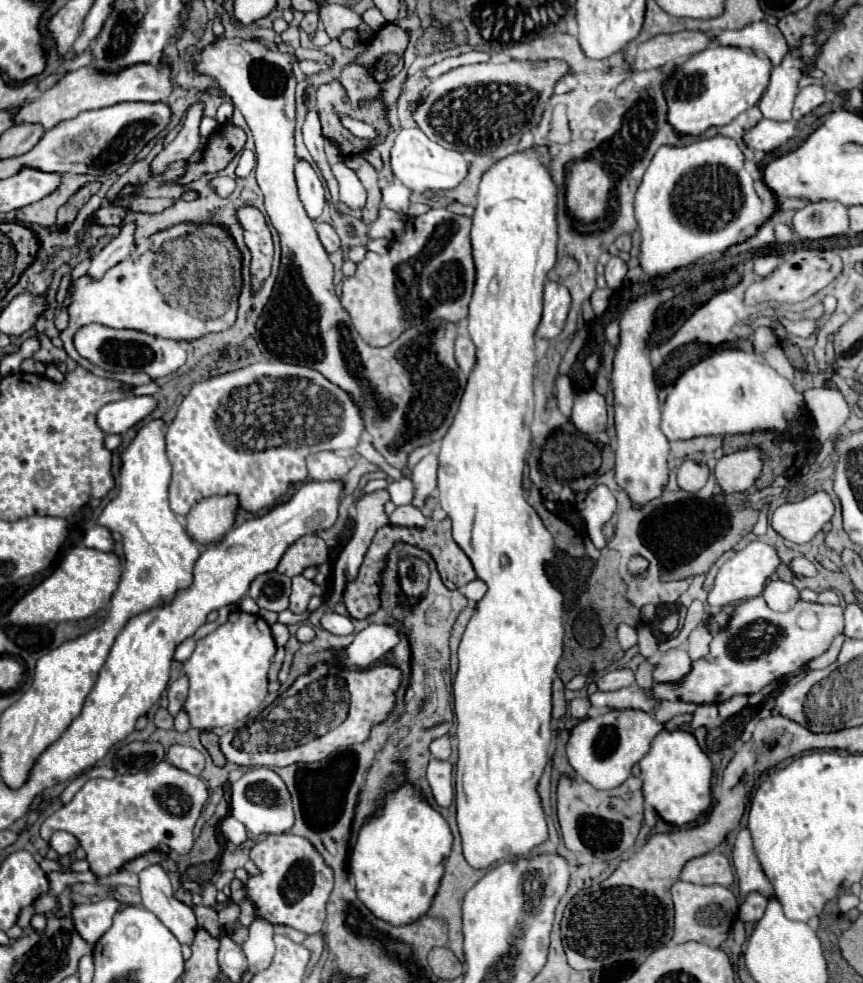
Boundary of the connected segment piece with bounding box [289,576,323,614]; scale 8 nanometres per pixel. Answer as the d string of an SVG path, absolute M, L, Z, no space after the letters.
M295 576L293 578L293 592L291 592L291 606L289 610L293 610L295 614L301 614L307 610L307 604L313 596L321 596L323 590L313 582L307 580L305 576Z

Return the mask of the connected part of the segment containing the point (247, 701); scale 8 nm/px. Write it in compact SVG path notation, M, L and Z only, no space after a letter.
M241 610L231 612L229 620L197 642L195 652L181 666L189 678L189 696L183 706L191 720L191 728L211 732L231 726L253 712L267 696L267 672L275 656L275 640L269 624L255 614Z

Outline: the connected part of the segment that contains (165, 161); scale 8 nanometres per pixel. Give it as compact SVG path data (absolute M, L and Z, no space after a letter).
M195 104L187 112L187 120L183 124L183 130L179 136L167 144L149 164L149 174L161 174L165 172L173 162L187 160L199 146L199 122L203 118L203 106Z

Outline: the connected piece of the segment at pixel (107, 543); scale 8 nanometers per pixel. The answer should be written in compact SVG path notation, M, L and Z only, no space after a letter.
M93 526L85 534L83 544L89 546L89 548L95 548L95 550L101 550L101 552L109 552L111 546L113 546L113 538L111 538L111 532L105 526Z

